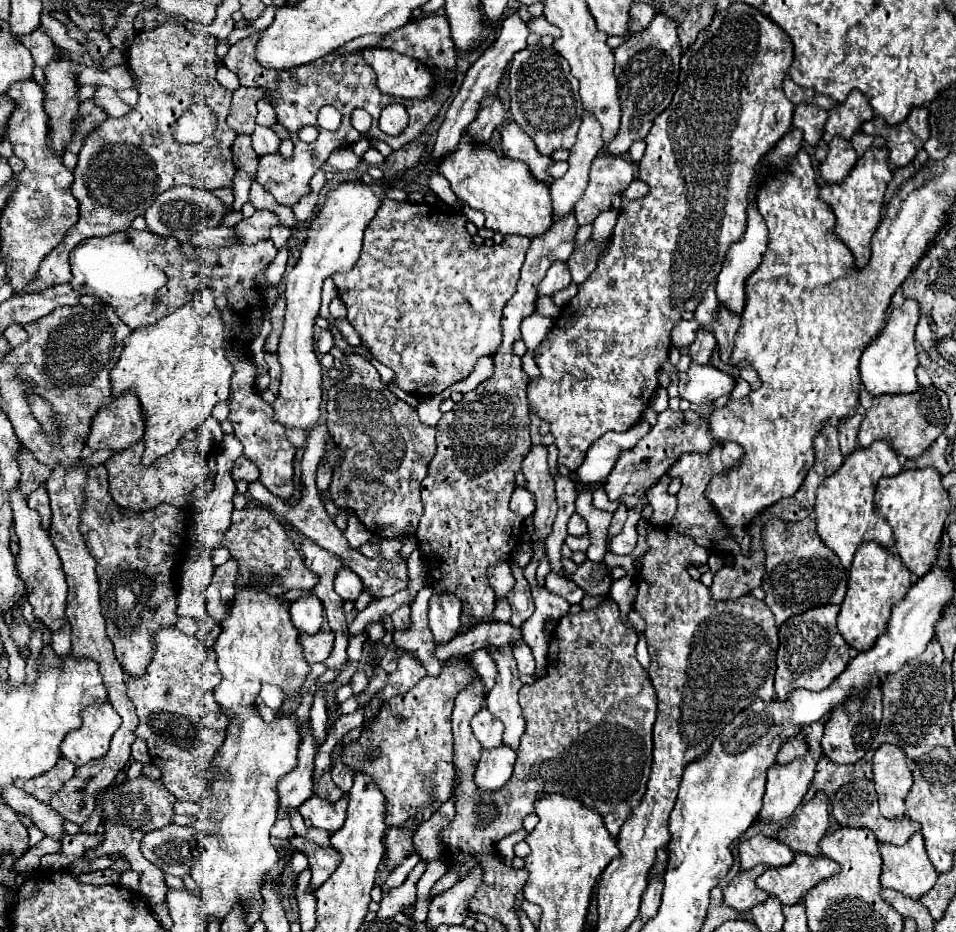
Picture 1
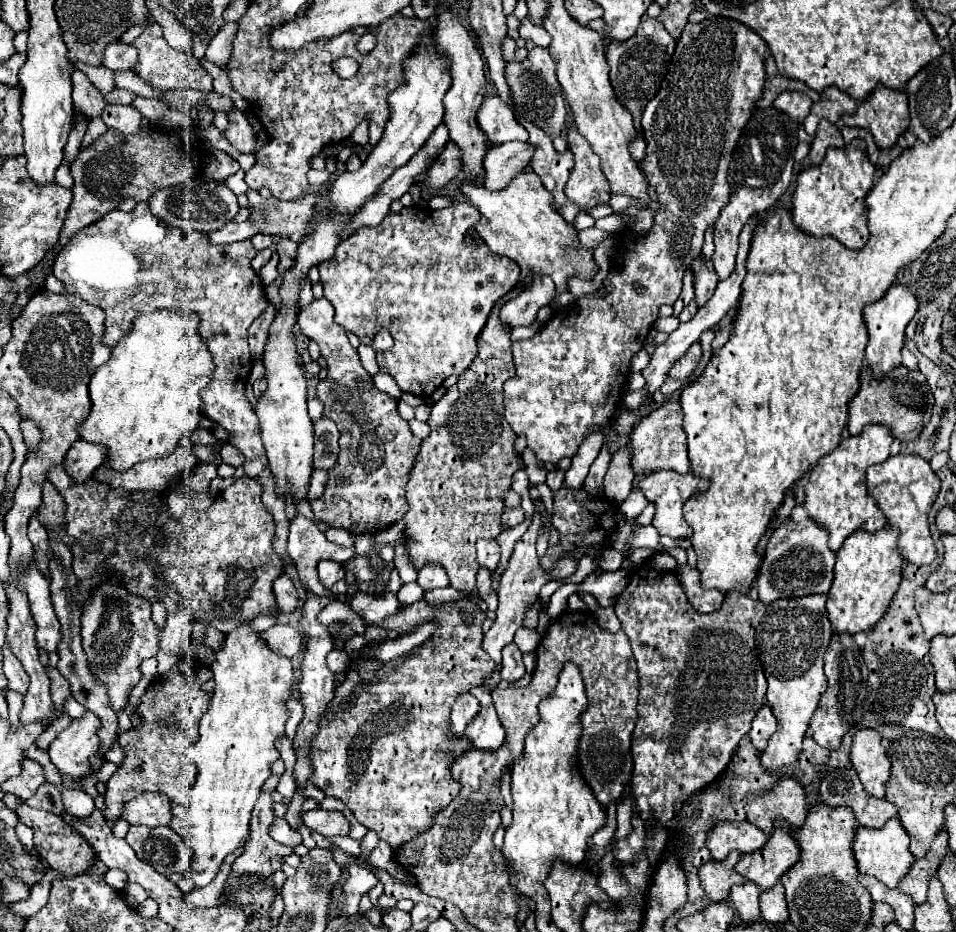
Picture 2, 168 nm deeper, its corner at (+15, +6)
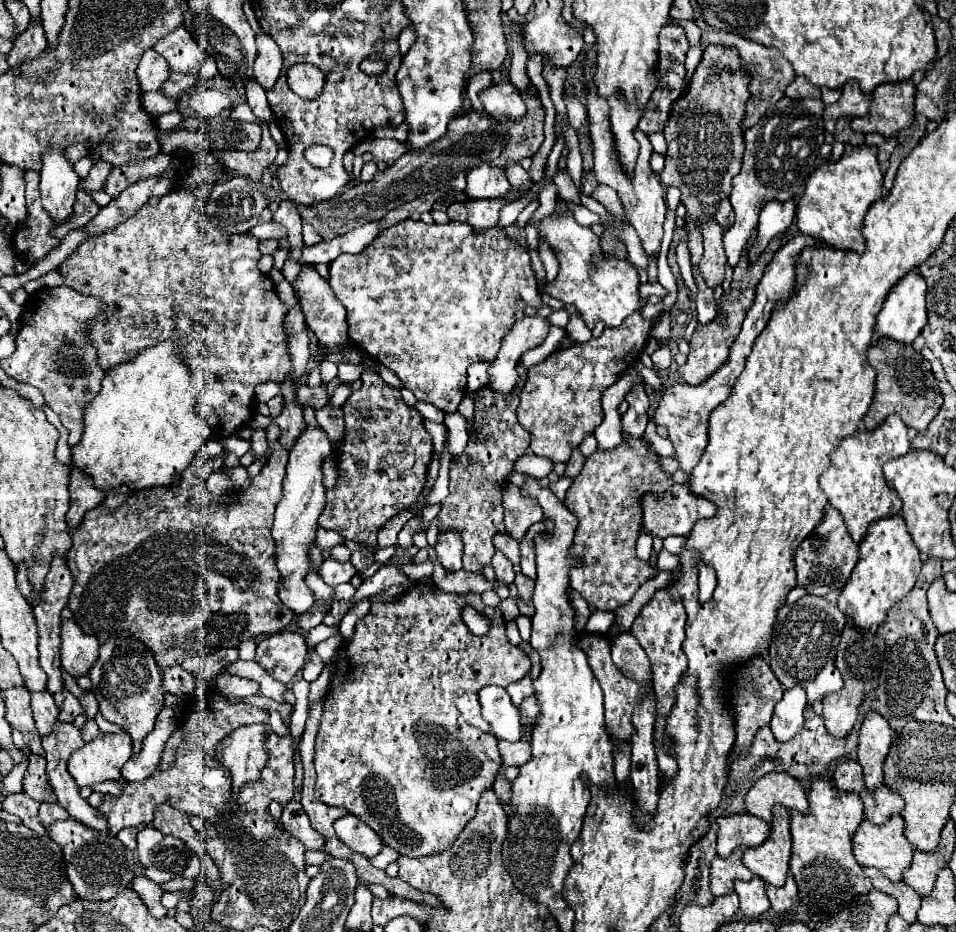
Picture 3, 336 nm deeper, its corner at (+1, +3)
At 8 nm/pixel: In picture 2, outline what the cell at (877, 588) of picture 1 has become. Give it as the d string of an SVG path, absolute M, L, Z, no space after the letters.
M885 525L877 533L855 531L837 551L835 581L827 597L827 615L835 633L861 633L873 629L891 605L901 581L901 557L897 553L897 531Z

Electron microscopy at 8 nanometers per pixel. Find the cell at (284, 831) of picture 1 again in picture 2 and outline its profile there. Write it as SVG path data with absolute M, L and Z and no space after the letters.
M275 817L273 825L271 825L271 837L283 845L289 845L289 847L295 847L303 841L301 835L297 831L293 831L283 817Z

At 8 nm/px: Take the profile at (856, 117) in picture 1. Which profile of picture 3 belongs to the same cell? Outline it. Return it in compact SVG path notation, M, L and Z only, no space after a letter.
M851 80L843 86L839 102L825 106L825 128L829 132L835 132L837 118L841 118L841 116L855 118L855 116L863 116L865 112L869 112L869 96L861 92L861 88L855 80Z

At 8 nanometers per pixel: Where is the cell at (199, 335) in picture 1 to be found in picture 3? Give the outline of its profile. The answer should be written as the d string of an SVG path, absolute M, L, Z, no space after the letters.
M165 340L153 348L143 350L131 362L107 372L101 382L99 396L85 406L83 438L71 448L71 468L79 468L91 476L99 490L111 490L123 484L127 484L131 490L153 486L167 488L189 466L203 442L211 438L211 428L195 412L195 402L199 396L197 384L193 380L193 372L187 368L187 364L183 364L179 350L181 346L175 340Z

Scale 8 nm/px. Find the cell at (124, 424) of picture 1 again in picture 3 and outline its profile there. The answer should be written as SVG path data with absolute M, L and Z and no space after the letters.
M77 468L71 470L69 492L71 492L71 502L69 502L69 512L67 512L67 524L71 528L77 528L81 524L85 512L103 502L105 492L95 488L95 484L89 480L89 476Z

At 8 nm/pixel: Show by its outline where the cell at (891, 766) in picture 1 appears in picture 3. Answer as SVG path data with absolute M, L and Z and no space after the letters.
M875 710L867 712L859 730L857 762L863 766L863 778L871 790L883 784L883 762L887 758L891 740L893 730L889 728L887 720Z

